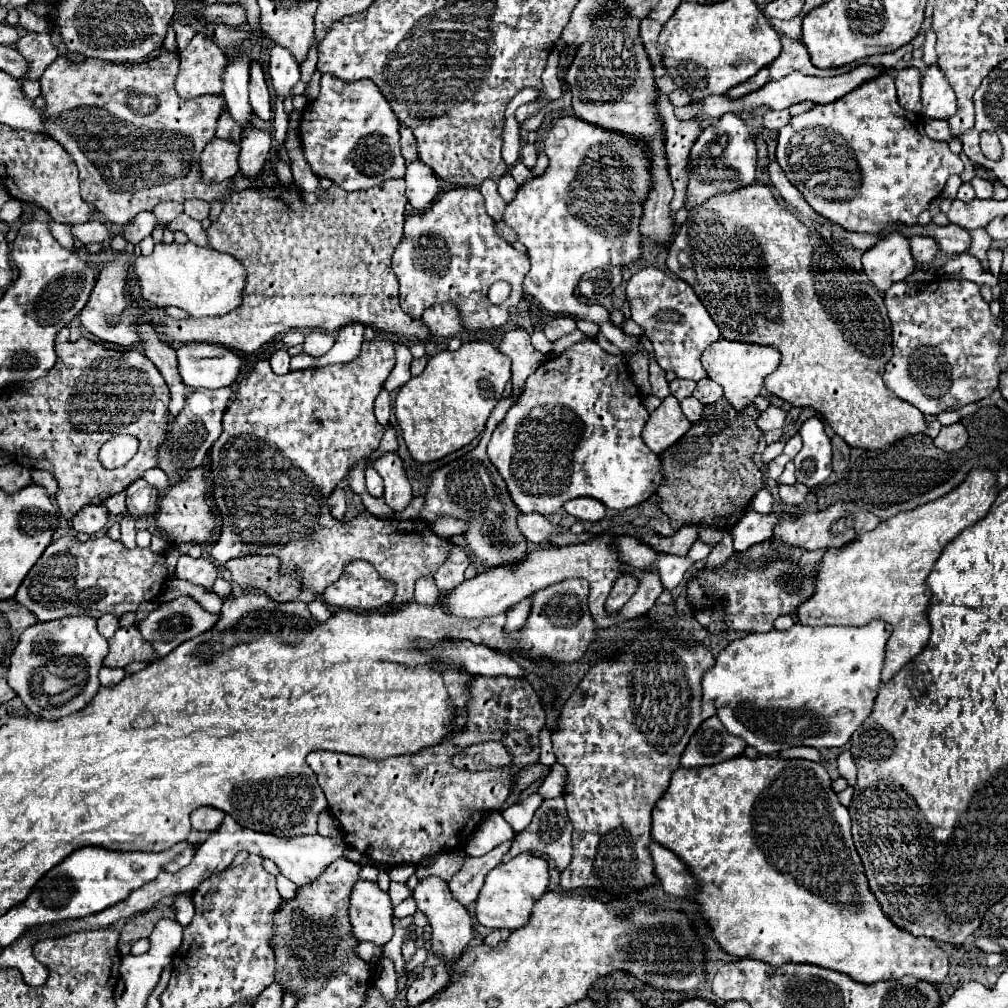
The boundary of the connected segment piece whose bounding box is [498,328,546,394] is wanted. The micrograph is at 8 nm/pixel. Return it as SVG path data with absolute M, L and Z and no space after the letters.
M512 328L510 332L506 332L498 350L510 356L514 394L520 394L524 390L526 378L546 360L546 356L532 346L530 334L524 328Z

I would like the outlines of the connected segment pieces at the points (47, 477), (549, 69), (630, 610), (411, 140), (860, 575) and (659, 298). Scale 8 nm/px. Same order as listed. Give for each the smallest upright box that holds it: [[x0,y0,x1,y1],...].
[[32,470,56,496],[540,50,562,100],[618,568,662,618],[400,126,418,162],[798,470,998,684],[626,266,720,380]]

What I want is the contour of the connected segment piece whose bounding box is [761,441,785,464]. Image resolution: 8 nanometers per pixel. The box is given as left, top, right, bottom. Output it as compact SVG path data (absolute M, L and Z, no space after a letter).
M776 441L768 445L762 453L762 456L761 456L762 461L765 464L768 464L768 462L771 462L772 460L774 460L776 456L781 454L782 450L784 449L784 446L785 446L785 443L782 441Z

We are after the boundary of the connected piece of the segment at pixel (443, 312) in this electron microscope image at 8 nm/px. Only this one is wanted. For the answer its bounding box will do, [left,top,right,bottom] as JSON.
[420,306,462,338]

